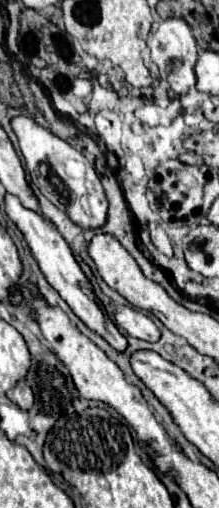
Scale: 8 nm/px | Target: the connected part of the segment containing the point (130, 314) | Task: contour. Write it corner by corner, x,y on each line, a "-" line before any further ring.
114,306
114,312
116,312
116,316
114,316
116,324
122,326
128,332
128,336
140,338
146,342
158,342
160,340
158,326
146,314
136,312
130,306
122,306
122,308

